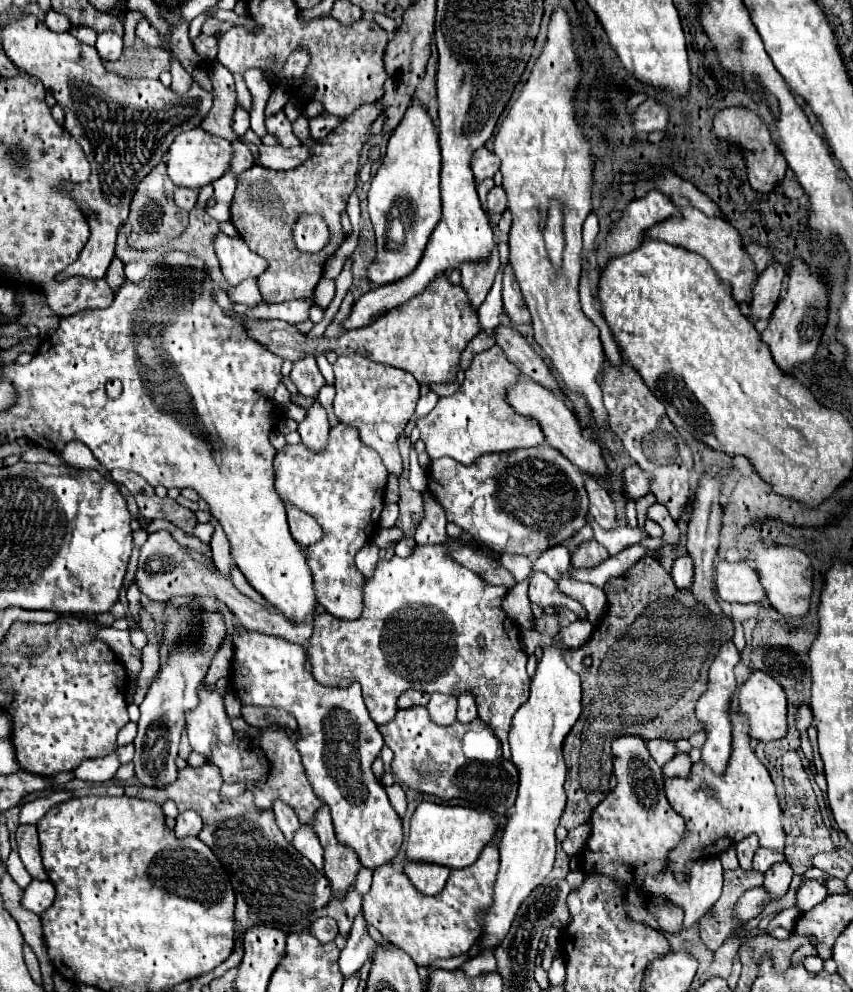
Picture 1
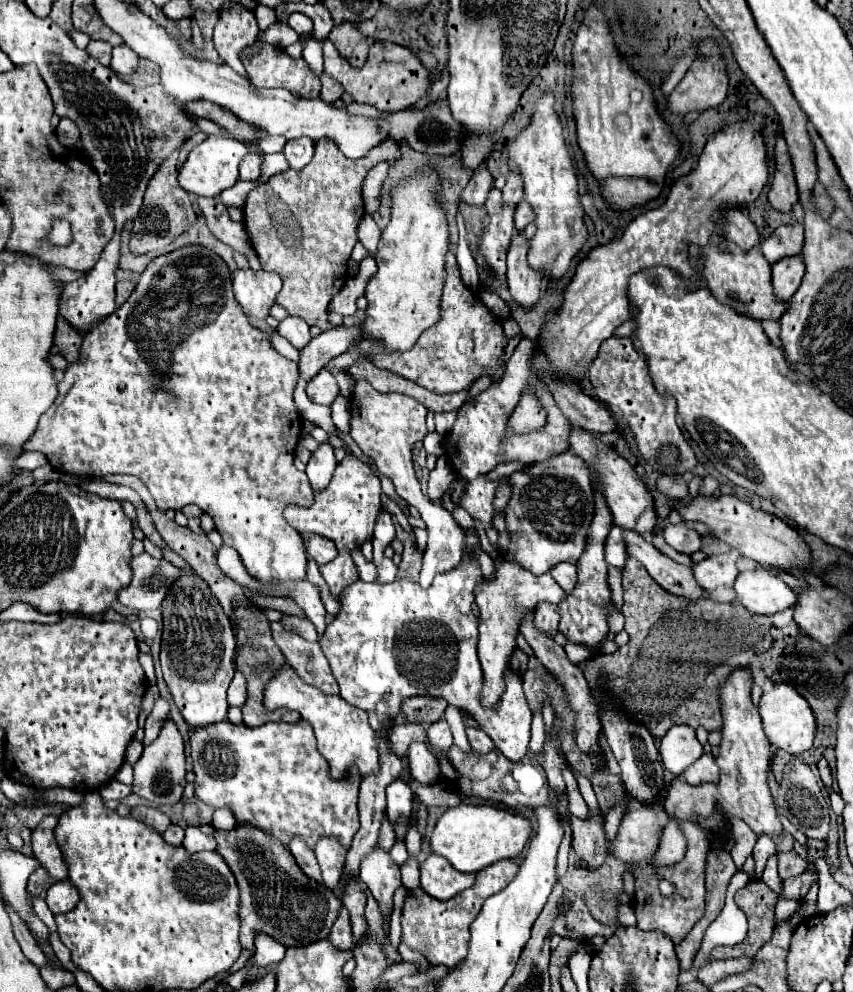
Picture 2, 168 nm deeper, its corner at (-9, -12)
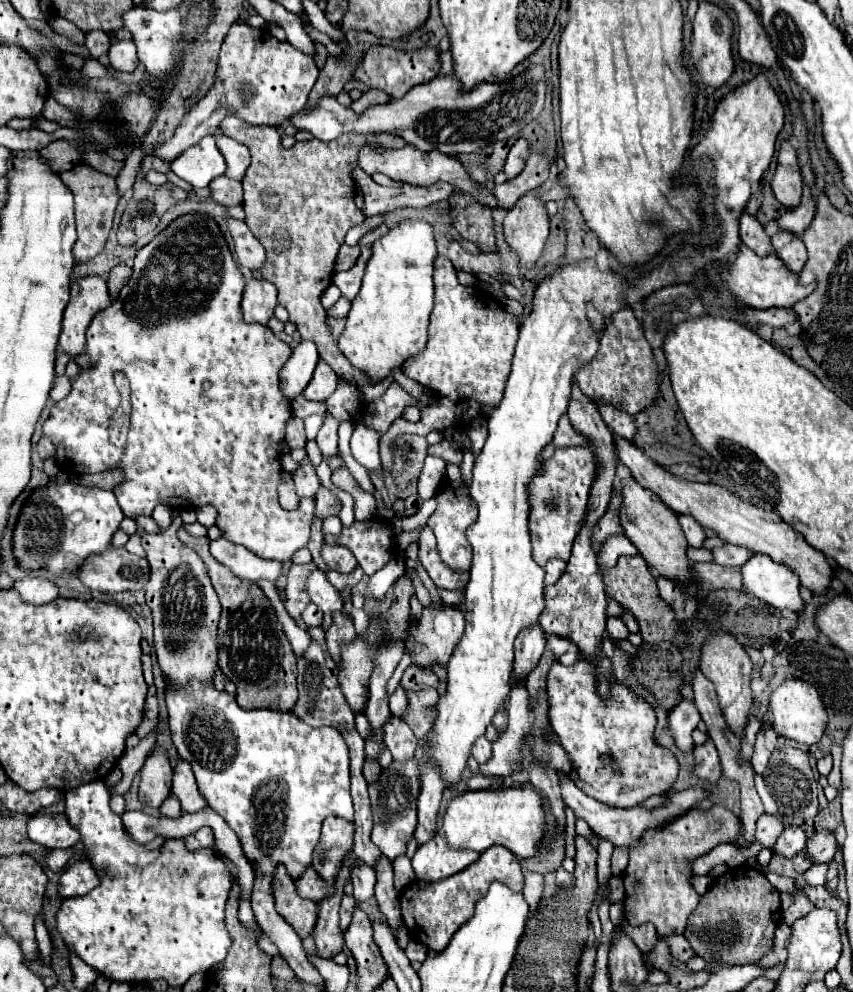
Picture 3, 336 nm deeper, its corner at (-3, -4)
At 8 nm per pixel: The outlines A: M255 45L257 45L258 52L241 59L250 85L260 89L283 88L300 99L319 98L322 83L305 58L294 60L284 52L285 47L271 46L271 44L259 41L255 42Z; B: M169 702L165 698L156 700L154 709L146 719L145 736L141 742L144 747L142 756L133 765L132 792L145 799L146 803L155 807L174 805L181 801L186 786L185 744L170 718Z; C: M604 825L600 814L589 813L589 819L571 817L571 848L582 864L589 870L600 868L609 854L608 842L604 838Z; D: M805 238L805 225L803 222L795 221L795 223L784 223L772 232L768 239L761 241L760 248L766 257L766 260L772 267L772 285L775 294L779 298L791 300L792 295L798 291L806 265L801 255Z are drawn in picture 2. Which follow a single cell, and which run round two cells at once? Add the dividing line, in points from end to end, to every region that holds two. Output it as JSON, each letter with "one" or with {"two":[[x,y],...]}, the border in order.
{"A":"one","B":{"two":[[169,719],[164,723],[156,738],[144,747]]},"C":"one","D":{"two":[[800,254],[786,255],[771,265]]}}

